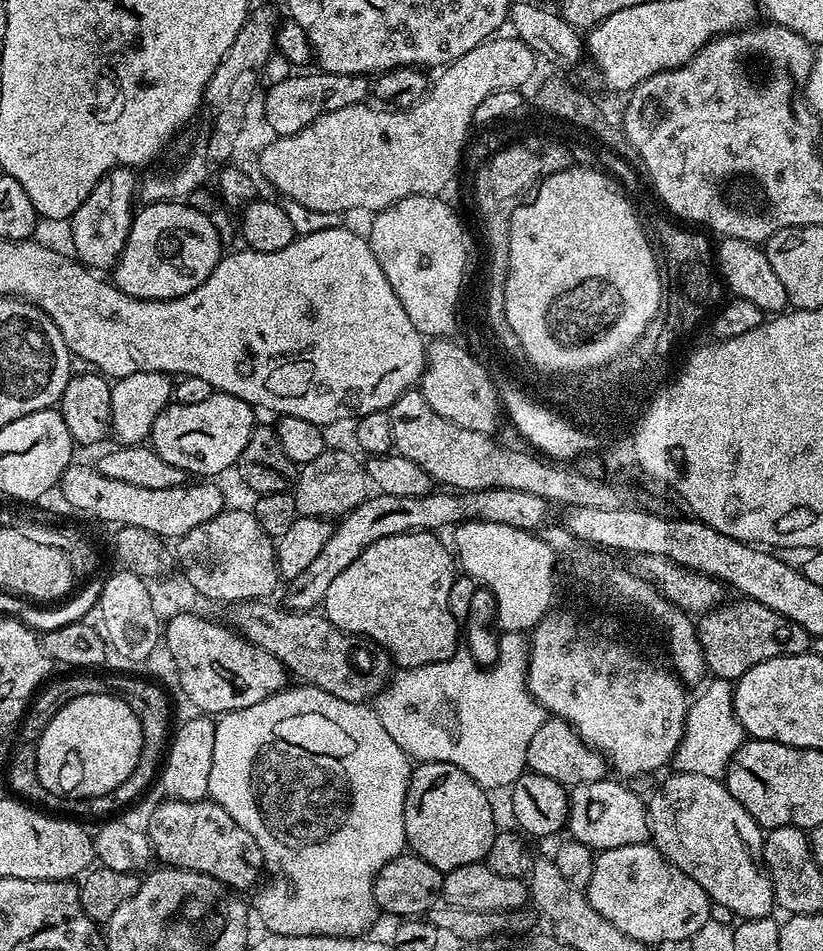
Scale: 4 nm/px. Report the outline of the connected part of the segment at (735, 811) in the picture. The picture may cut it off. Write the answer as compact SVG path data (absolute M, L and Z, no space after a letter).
M673 771L669 780L664 780L660 784L660 789L651 797L647 797L648 806L648 831L650 833L651 843L671 862L674 866L678 866L690 878L694 878L694 882L698 882L698 886L702 886L702 890L706 890L709 901L713 905L725 908L728 912L733 912L736 918L740 920L753 920L754 918L762 918L769 915L776 904L776 895L772 889L772 875L768 873L767 867L762 863L764 855L764 838L765 833L762 831L755 818L751 816L747 810L738 802L738 798L734 798L734 794L730 794L727 783L720 778L706 778L702 774L690 774L689 772Z

